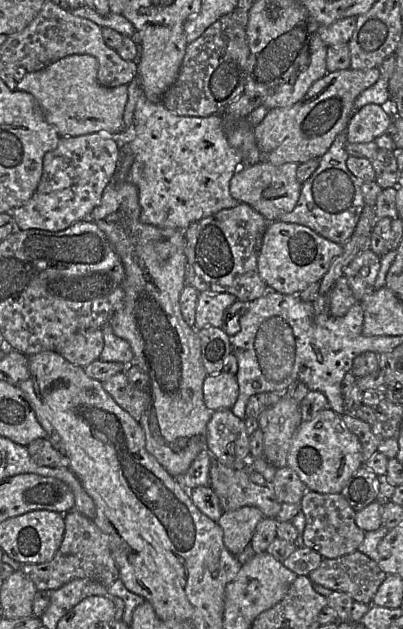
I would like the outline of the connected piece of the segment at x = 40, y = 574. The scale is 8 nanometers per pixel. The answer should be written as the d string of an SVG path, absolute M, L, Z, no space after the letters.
M70 510L64 514L65 532L60 548L49 561L42 564L22 564L21 571L35 584L37 590L56 590L74 579L90 579L110 587L120 573L112 556L108 537L81 513Z

